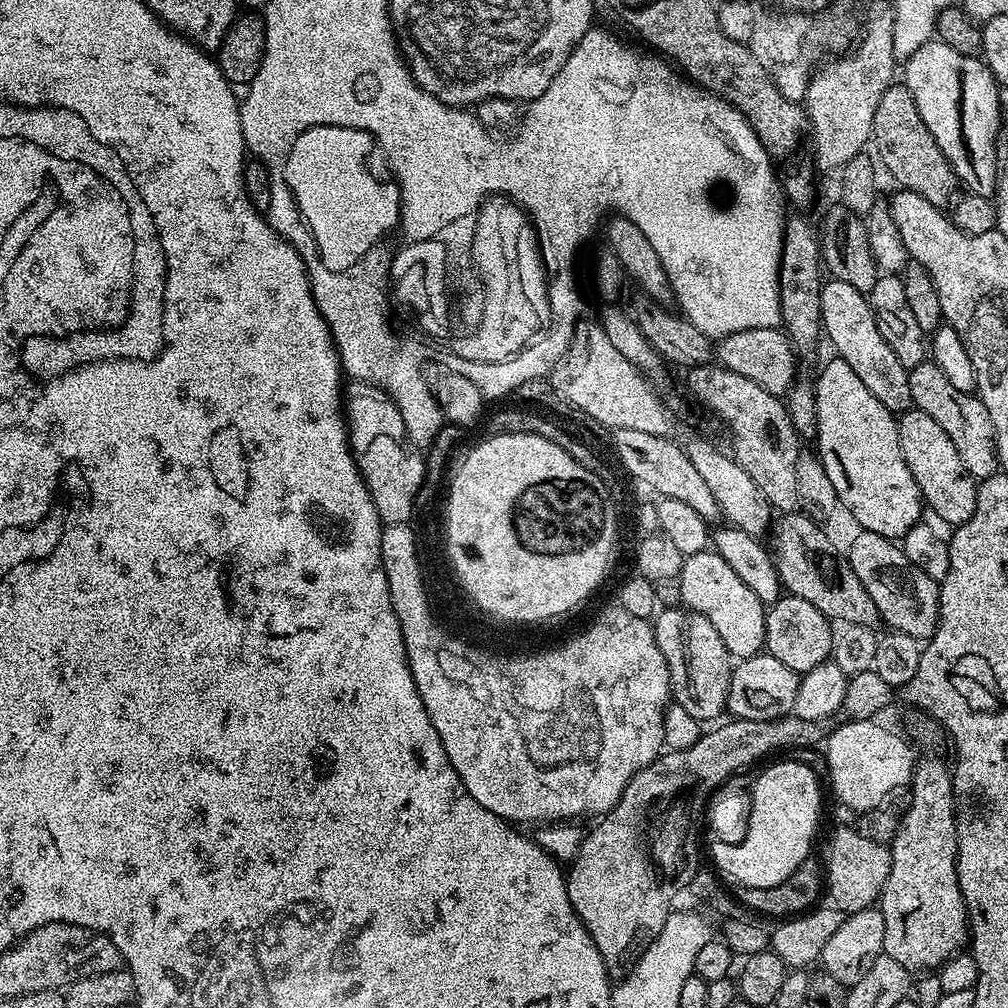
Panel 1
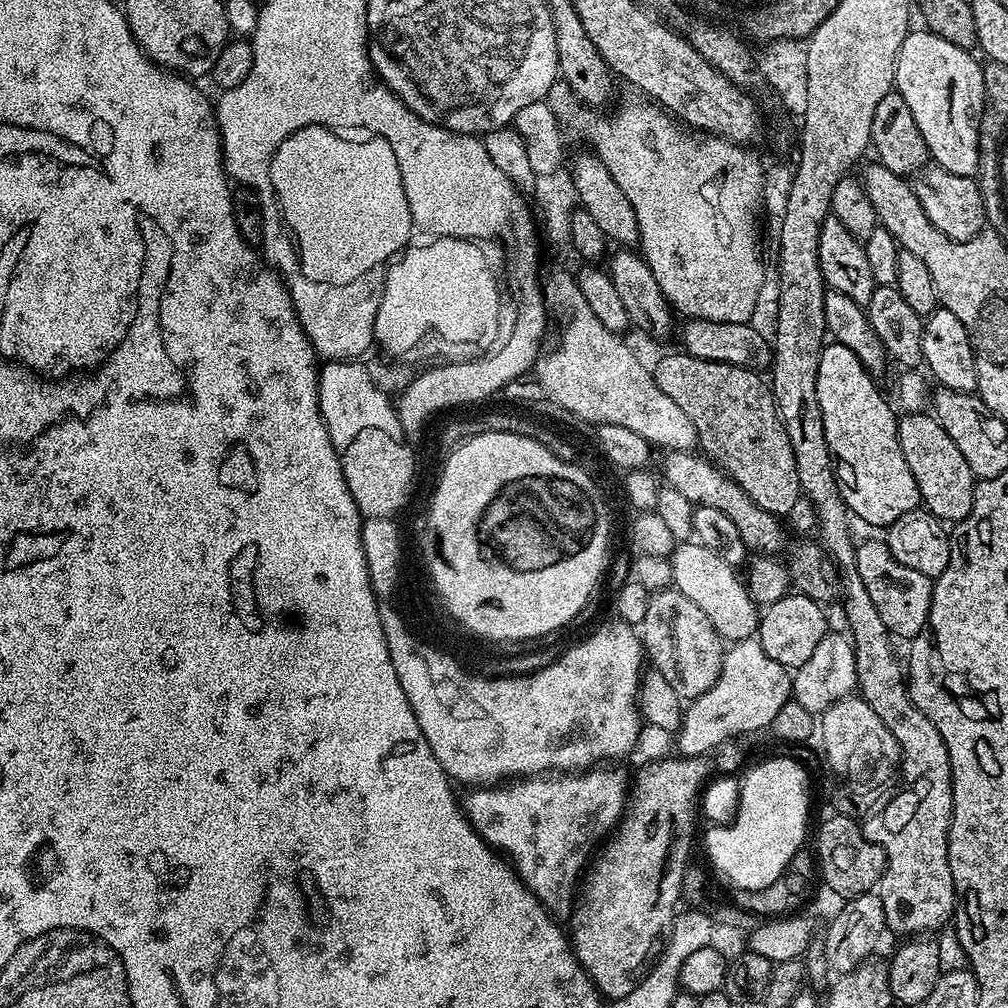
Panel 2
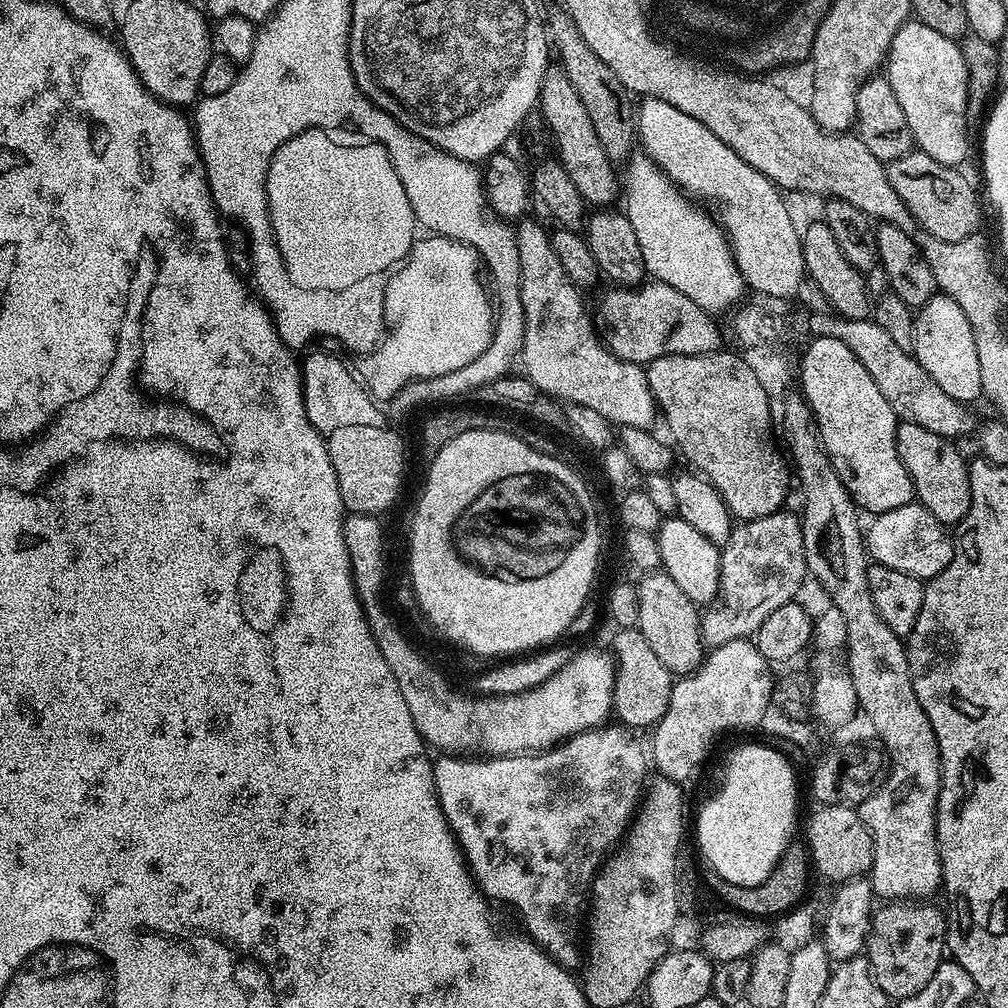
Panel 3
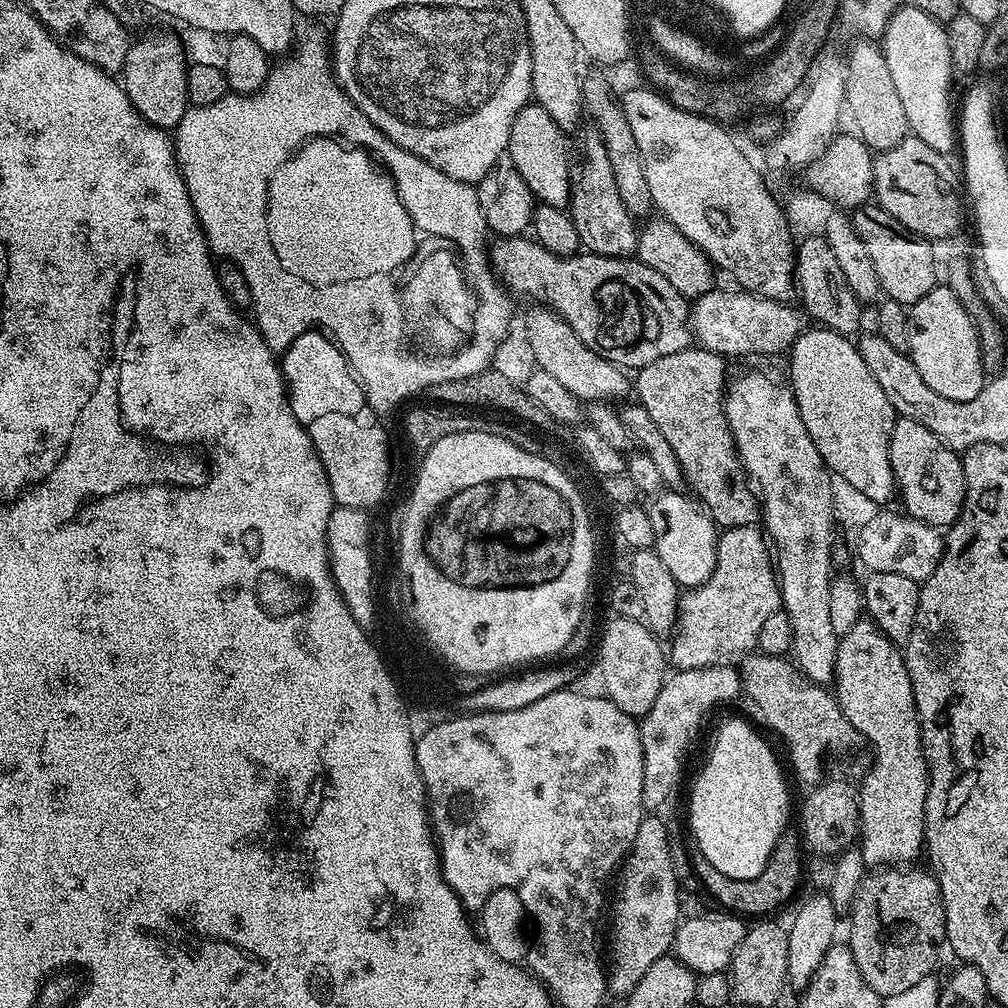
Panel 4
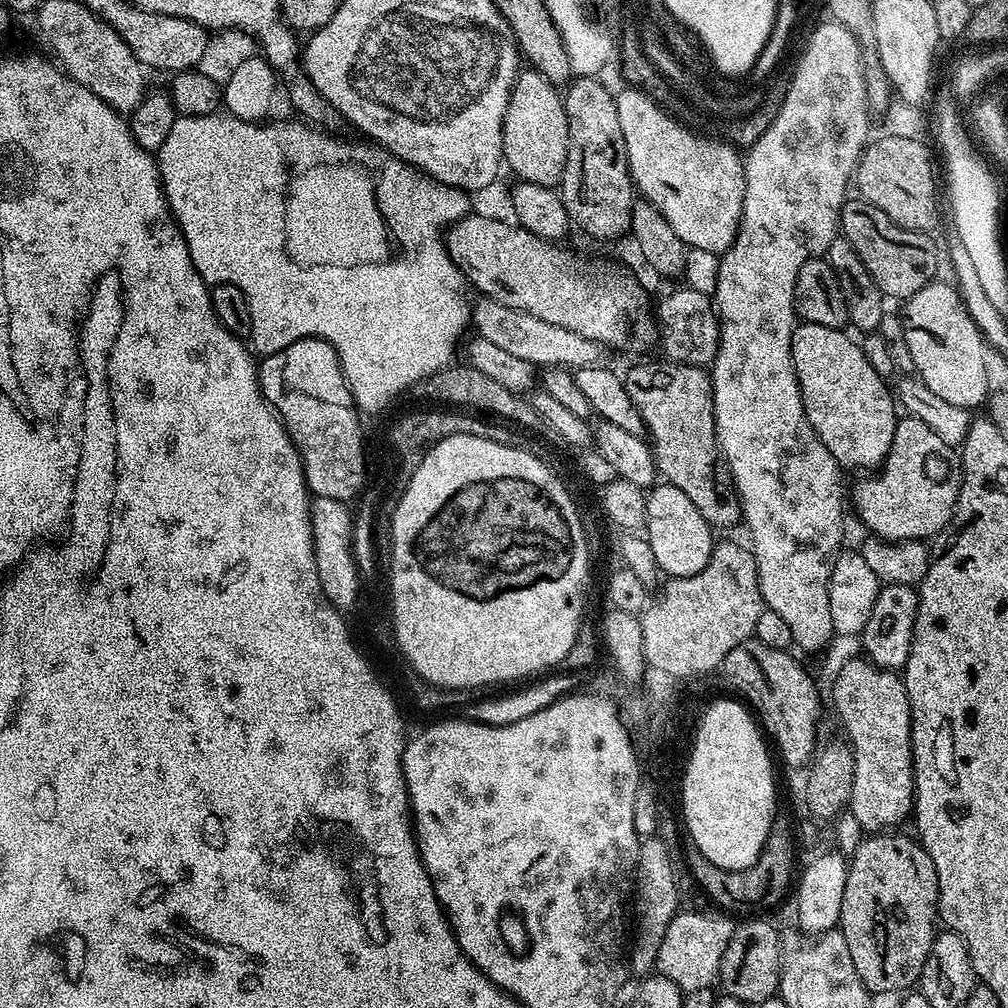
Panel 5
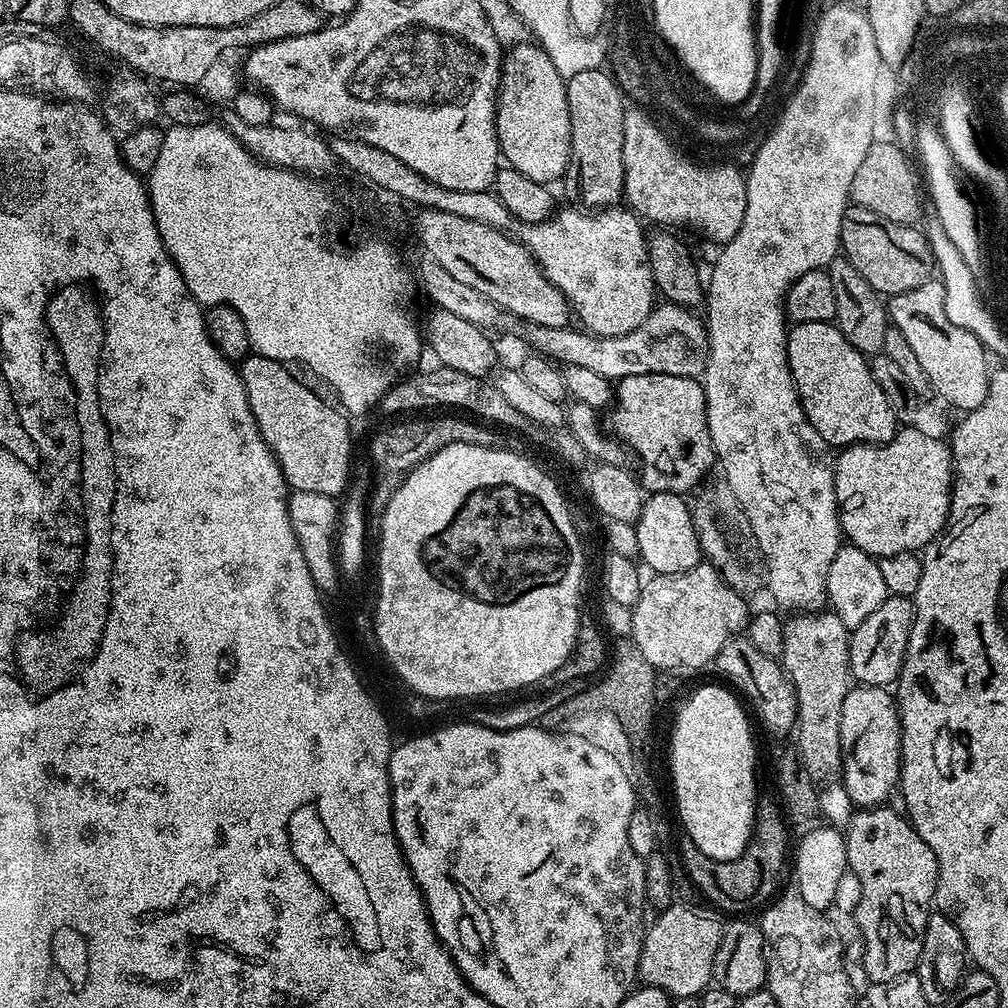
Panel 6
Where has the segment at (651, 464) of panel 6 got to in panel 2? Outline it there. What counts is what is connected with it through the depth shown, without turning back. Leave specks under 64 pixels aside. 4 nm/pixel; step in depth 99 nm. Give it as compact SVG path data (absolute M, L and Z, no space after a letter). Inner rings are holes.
M683 350L672 352L654 364L654 375L662 394L674 398L678 406L686 413L686 418L694 422L696 439L703 455L712 464L724 469L728 478L745 492L762 510L784 518L794 510L794 502L802 494L798 482L798 466L794 466L794 450L790 447L790 438L786 426L776 409L772 390L767 379L759 371L739 368L733 364L699 360L689 356Z

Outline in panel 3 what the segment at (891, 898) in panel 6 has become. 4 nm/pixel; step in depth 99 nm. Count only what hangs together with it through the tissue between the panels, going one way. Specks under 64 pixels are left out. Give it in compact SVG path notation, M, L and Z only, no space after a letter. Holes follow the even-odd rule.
M898 900L884 902L873 911L872 925L868 928L868 943L866 945L868 964L872 967L872 977L878 986L888 996L889 1001L901 1002L911 995L918 994L946 956L946 912L935 908L932 902L909 902Z

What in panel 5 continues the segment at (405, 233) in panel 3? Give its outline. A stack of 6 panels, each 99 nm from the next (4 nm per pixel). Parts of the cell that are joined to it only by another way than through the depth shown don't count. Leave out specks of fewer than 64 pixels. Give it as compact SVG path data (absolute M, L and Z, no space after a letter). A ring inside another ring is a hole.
M314 165L297 173L289 183L282 210L288 256L297 265L338 266L345 270L389 259L390 233L376 205L373 181L357 165L328 165Z

